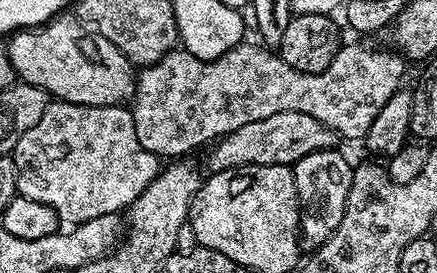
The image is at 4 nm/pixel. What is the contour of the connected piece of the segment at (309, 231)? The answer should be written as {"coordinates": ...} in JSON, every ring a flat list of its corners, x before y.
{"coordinates":[[338,148,318,149,313,155,295,162,295,182,299,196,299,243,304,250,320,249,337,231,345,215,345,203,349,199,352,162,347,162,339,154]]}

